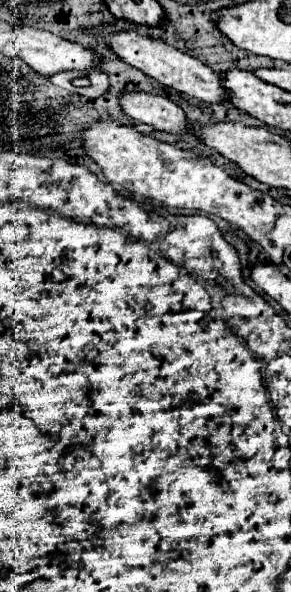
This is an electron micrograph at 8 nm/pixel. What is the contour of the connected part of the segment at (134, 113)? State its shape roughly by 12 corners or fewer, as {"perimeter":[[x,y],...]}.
{"perimeter":[[124,93],[122,111],[166,133],[186,133],[184,111],[162,95]]}

